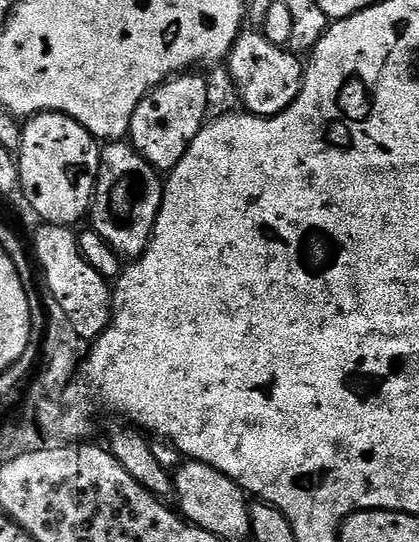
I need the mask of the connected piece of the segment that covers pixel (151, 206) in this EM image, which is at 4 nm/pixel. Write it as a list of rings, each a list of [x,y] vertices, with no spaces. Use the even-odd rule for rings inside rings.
[[[110,142],[102,148],[102,161],[98,167],[98,177],[96,178],[96,186],[94,187],[94,197],[90,203],[90,211],[88,213],[89,227],[96,230],[96,234],[100,234],[100,238],[104,238],[104,242],[108,242],[108,246],[112,246],[112,250],[116,252],[119,258],[124,262],[133,262],[141,260],[143,254],[148,250],[148,242],[152,238],[154,233],[154,223],[158,217],[158,211],[162,205],[162,189],[164,187],[163,177],[157,172],[157,170],[148,163],[148,161],[137,152],[133,144],[129,142]]]

